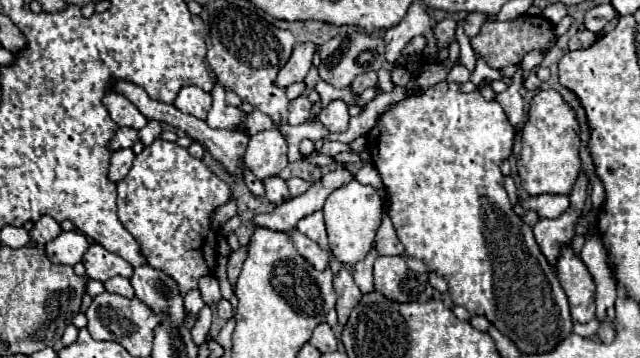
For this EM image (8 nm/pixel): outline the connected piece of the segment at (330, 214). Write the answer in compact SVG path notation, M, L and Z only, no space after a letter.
M352 180L350 184L334 190L324 204L324 222L326 222L332 254L342 264L348 266L354 266L358 260L364 260L366 254L374 248L376 230L382 218L384 218L384 202L376 194L376 188Z

